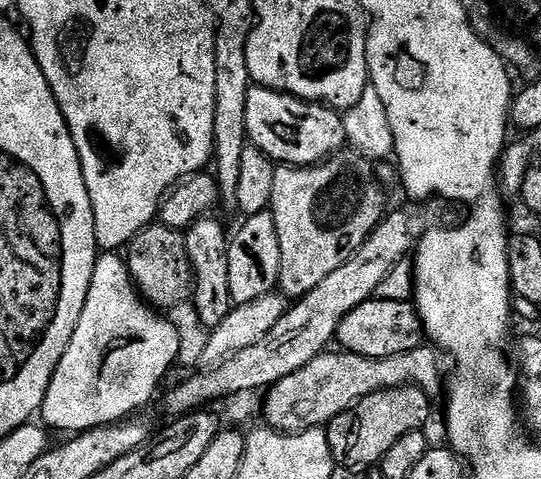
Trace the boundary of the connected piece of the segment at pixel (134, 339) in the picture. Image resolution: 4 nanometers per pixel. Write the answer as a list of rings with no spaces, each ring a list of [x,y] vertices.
[[[101,255],[94,266],[82,318],[44,399],[42,417],[49,429],[79,434],[139,413],[143,404],[151,402],[160,379],[177,363],[178,330],[167,315],[157,314],[145,303],[132,283],[127,263],[118,257]]]

